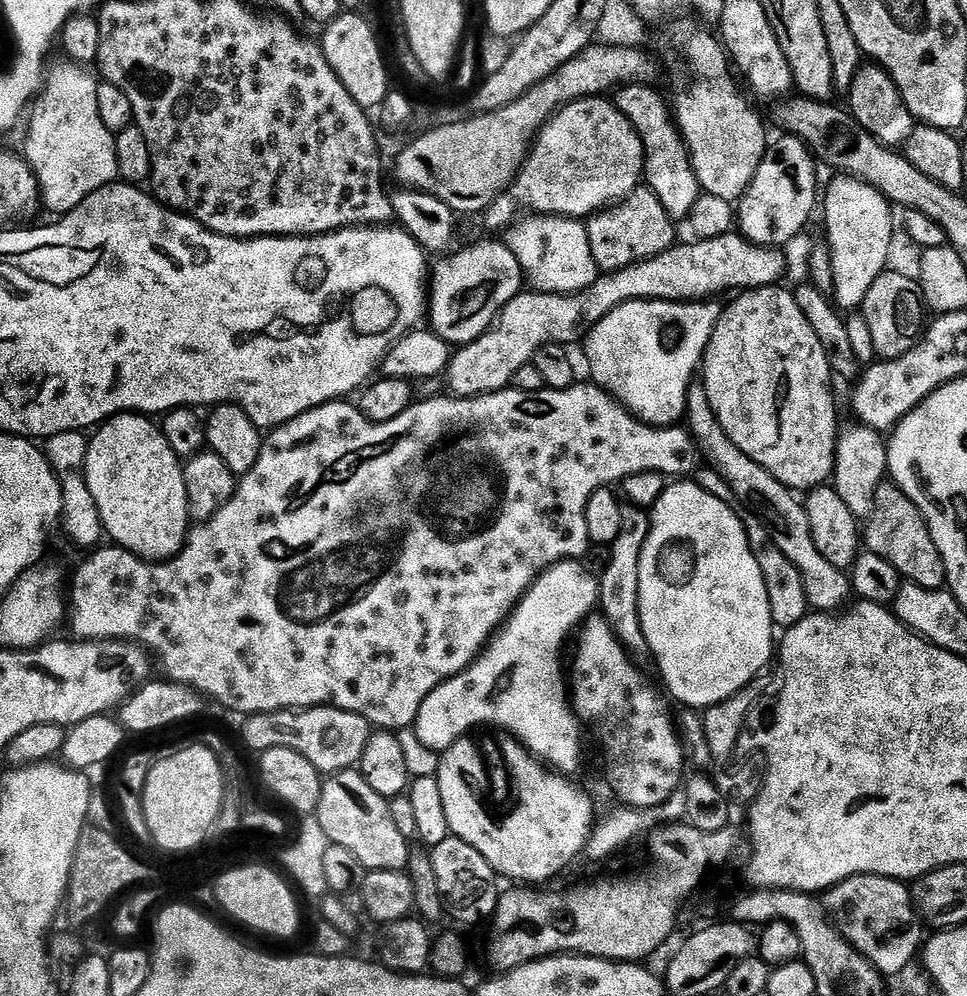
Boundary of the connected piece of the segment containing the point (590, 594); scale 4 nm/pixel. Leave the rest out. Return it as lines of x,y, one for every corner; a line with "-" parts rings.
561,560
559,564
552,565
547,568
543,574
537,578
532,587
528,589
520,598
519,604
512,609
507,620
504,621
502,627
493,635
490,643
485,647
484,651
473,660
471,666
464,672
458,673
454,678
450,678
446,682
442,682
434,691
426,698
426,702
422,702
422,706
418,710
418,718
414,725
414,733
420,739
420,744
424,748
429,748
435,754
442,754
450,746
454,746
454,742
465,739
469,735
471,728
476,728
479,724
493,724
496,728
505,728
503,731
507,735
516,737
537,760
543,762
545,765
551,766
555,771
561,774
576,774
580,768
580,731
582,726
576,719
576,715
570,709
569,701
562,693
556,689
556,659
560,656
560,646
564,642
564,638
568,632
573,632
593,613
597,607
597,596
599,594
599,586
597,584
597,577
591,576
586,569
583,568
583,563
574,560

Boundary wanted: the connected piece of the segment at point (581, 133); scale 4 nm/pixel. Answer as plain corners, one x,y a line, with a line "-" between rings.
603,95
599,96
587,96
584,100
575,100
572,104
566,104
563,108
560,109
559,112
556,113
555,116
552,117
551,120
548,121
547,124
544,125
543,128
540,129
539,136
536,137
527,158
524,159
524,164
520,167
520,173
516,175
515,180
512,181
512,186
510,189
510,196
513,196
514,199
517,200
518,203
521,204
522,207
528,208
524,210
531,210
536,214
543,214
546,216
567,216
567,217
575,217
575,218
587,218
621,200
624,199
625,196
628,196
635,190
635,188
641,187
642,177
644,175
644,147
642,146
642,142
640,141
640,135
634,130
634,126
631,122
629,122
626,117
621,114
619,110
617,110
615,103
611,99
605,98

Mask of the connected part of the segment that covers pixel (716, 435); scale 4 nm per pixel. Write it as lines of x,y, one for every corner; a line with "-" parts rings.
696,382
688,389
688,411
686,413
686,428
690,433
701,457
706,459
707,467
724,479
730,486
733,497
748,507
751,515
760,517
764,528
770,534
772,545
798,570
804,580
804,589
808,599
809,609
818,612
835,613
849,603
850,576
847,571
830,566
822,554
818,554
818,546
814,546
814,538
810,534
810,518
808,509
803,503
795,500
793,489
787,488
774,474
770,474
754,458
742,454
734,442
722,430
714,410
710,406
710,398
706,394
703,383

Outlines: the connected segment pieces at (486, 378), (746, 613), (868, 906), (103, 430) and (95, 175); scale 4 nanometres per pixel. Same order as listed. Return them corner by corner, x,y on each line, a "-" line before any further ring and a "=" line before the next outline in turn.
727,234
709,240
693,239
692,244
677,243
662,254
637,264
626,266
617,272
600,274
595,282
581,292
570,293
538,293
521,290
507,304
496,323
485,330
474,342
457,347
449,359
446,369
448,384
455,395
460,398
486,396
489,392
503,392
511,385
514,374
532,362
534,354
547,344
579,345
587,337
589,330
595,326
610,310
622,306
631,300
674,300
677,302
704,302
716,298
719,292
751,290
753,288
771,288
779,285
784,276
784,256
780,248
767,248
761,244
750,242
742,234
=
672,482
665,487
664,493
653,508
650,509
650,519
652,525
650,526
649,536
646,538
645,545
642,546
641,562
638,563
638,610
640,611
641,629
644,632
646,642
648,643
648,652
650,656
656,659
656,664
660,667
660,676
664,679
664,684
668,687
667,695
673,696
676,700
681,700
688,708
697,708
697,710
703,710
714,706
718,702
726,702
726,698
730,698
734,694
738,694
738,690
742,690
742,686
746,686
755,680
757,676
761,675
765,671
764,667
768,663
773,663
774,660
774,640
772,644
772,632
774,633
774,625
772,623
772,615
770,614
770,594
766,594
766,578
762,578
762,566
758,566
758,558
755,552
752,551
750,542
748,541
748,535
744,529
744,521
741,513
736,513
733,506
729,501
722,498
714,498
714,494
706,494
706,490
702,490
702,486
698,486
695,482
688,482
688,484
680,484
684,482
=
851,876
849,880
843,880
840,884
827,889
823,893
822,903
824,909
828,912
828,919
832,921
832,925
840,931
850,946
854,946
854,950
858,950
858,954
865,956
880,971
881,976
885,978
896,978
903,968
907,964
913,963
913,960
917,957
918,951
922,946
922,936
920,940
920,928
922,929
922,924
916,915
916,908
912,905
912,894
909,885
905,881
891,880
889,876
=
121,414
99,425
88,441
84,477
90,486
90,494
94,494
107,539
141,560
163,562
180,553
188,539
190,517
181,457
170,450
170,442
166,442
163,431
148,420
151,419
144,414
=
63,62
52,73
47,73
38,99
31,109
32,121
28,124
28,141
24,144
22,155
27,160
36,181
40,187
40,199
43,207
53,212
53,217
65,216
67,212
75,210
90,194
102,190
107,184
117,183
118,154
116,153
116,137
106,130
102,117
98,115
98,80
88,73
87,67
75,62

